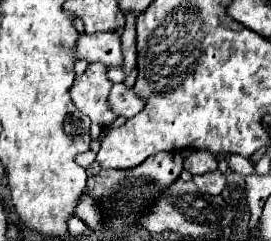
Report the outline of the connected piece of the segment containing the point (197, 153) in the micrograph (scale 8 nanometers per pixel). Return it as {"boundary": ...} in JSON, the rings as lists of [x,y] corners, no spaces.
{"boundary":[[[193,150],[185,162],[183,162],[185,170],[189,170],[193,176],[195,174],[205,174],[205,172],[213,172],[217,170],[217,158],[213,152],[209,150]]]}

